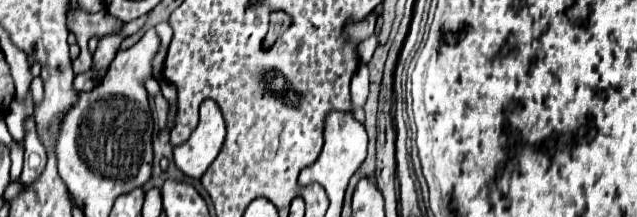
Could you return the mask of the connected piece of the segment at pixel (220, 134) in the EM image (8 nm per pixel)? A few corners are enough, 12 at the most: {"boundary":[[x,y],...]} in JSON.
{"boundary":[[207,99],[191,137],[175,147],[175,165],[201,179],[225,143],[225,121]]}

